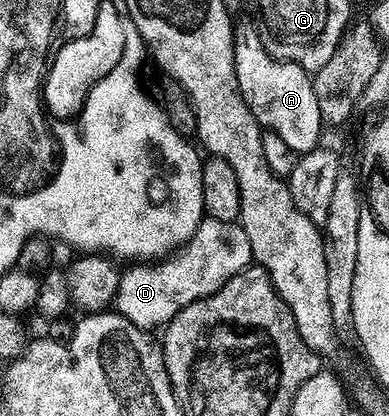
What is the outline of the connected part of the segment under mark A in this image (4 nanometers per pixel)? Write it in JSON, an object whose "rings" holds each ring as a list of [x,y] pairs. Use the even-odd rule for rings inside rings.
{"rings":[[[244,23],[235,28],[232,47],[234,49],[234,69],[238,77],[238,89],[242,93],[242,101],[254,113],[254,117],[260,122],[264,131],[273,131],[290,145],[298,153],[313,151],[314,148],[321,146],[320,127],[322,120],[320,110],[318,109],[318,97],[314,97],[314,85],[312,84],[312,75],[296,63],[284,63],[280,59],[275,59],[272,54],[264,47],[264,39],[261,32],[255,26]]]}

